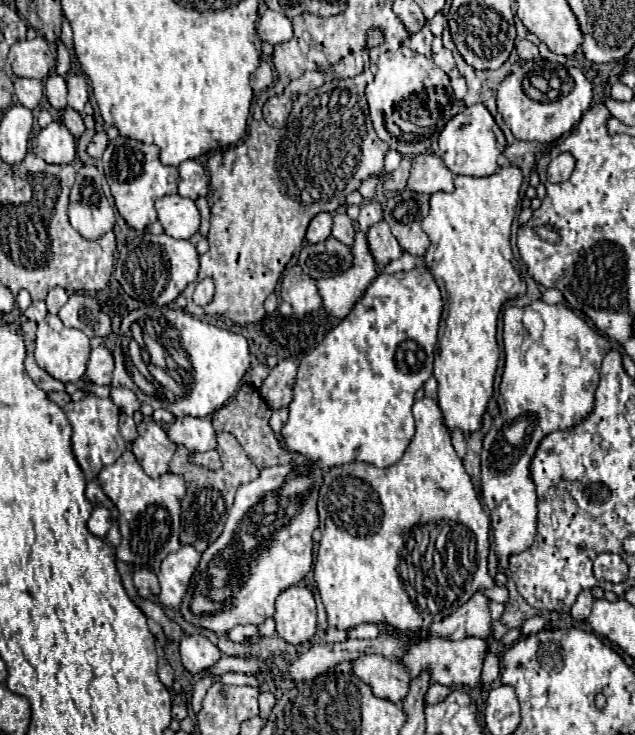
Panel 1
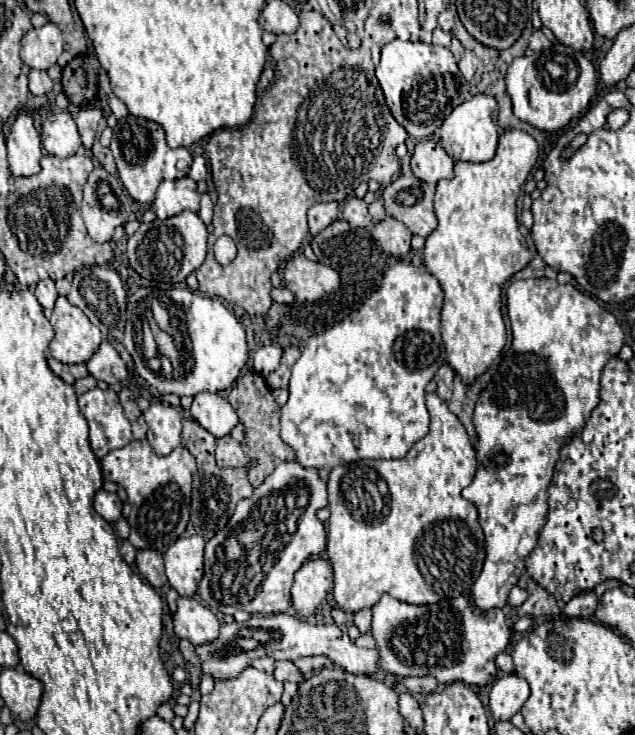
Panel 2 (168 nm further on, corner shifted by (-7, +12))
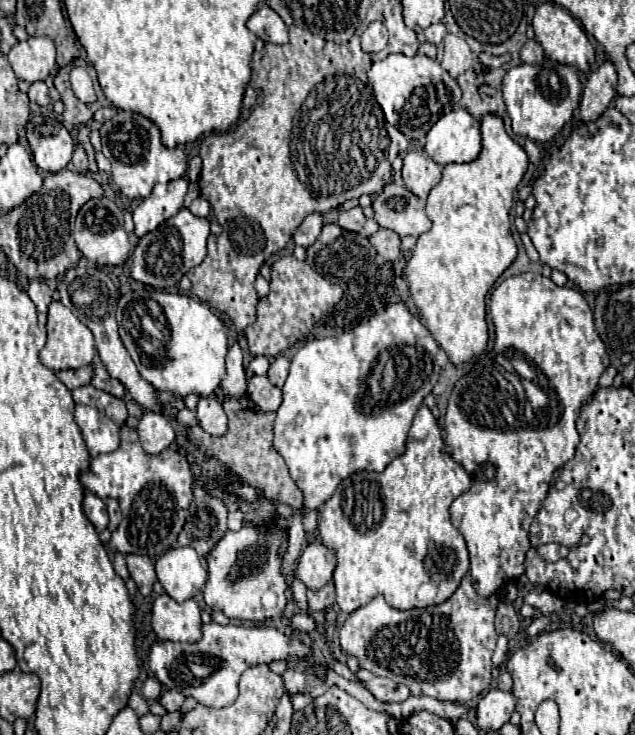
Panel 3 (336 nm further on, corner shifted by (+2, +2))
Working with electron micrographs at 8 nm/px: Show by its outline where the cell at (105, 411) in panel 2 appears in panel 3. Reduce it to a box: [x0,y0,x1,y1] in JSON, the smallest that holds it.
[74,404,120,458]

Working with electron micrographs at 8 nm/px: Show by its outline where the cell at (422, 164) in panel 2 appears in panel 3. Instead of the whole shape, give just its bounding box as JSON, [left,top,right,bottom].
[402,152,442,198]

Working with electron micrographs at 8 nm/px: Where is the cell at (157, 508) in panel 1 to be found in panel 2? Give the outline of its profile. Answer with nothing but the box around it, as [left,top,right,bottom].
[101,440,197,554]

